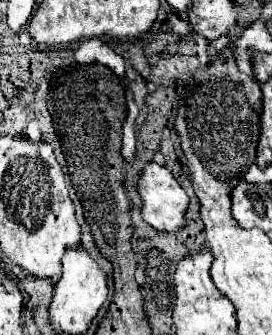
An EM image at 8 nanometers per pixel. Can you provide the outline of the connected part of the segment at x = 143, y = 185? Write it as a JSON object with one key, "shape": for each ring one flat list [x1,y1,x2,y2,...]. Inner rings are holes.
{"shape":[[149,162,137,180,137,194,143,200,141,216,159,232,177,232,185,226,189,196,165,166]]}

